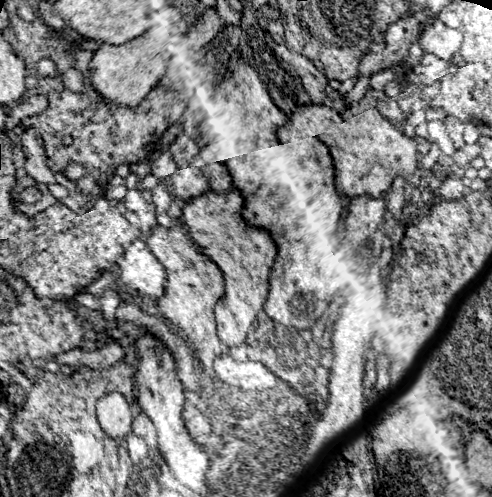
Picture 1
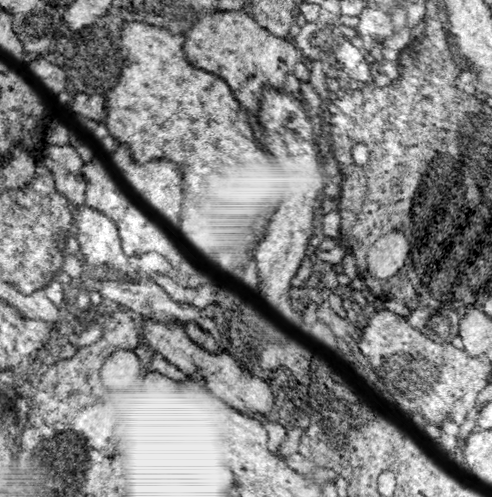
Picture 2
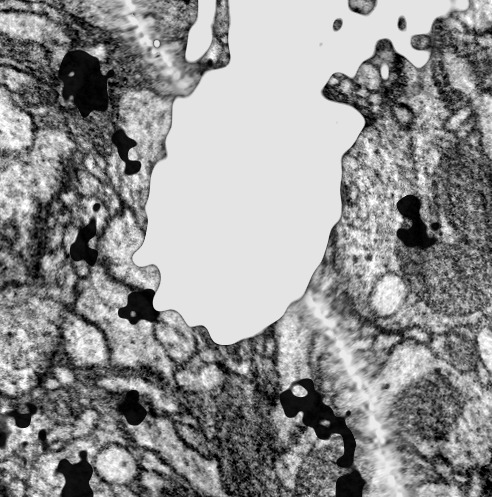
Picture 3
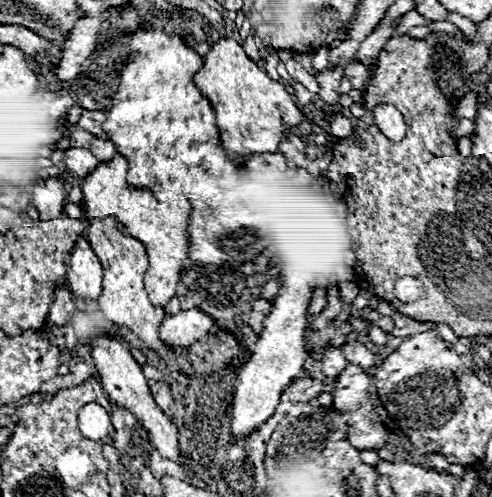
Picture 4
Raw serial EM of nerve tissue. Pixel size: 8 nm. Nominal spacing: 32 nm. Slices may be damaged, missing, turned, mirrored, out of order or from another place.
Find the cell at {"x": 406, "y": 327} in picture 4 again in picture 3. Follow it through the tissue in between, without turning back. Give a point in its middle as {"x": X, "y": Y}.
{"x": 387, "y": 341}

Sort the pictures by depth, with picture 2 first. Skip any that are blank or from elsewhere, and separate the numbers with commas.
2, 3, 1, 4

